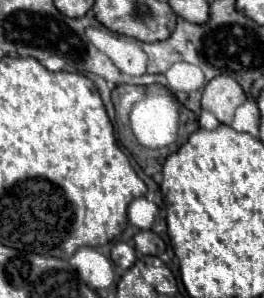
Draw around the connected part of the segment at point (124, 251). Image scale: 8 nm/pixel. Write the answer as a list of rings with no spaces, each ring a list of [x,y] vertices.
[[[115,242],[113,248],[111,248],[111,260],[113,260],[115,266],[127,270],[127,268],[131,268],[131,266],[135,264],[137,252],[135,252],[135,248],[129,246],[127,242]]]

